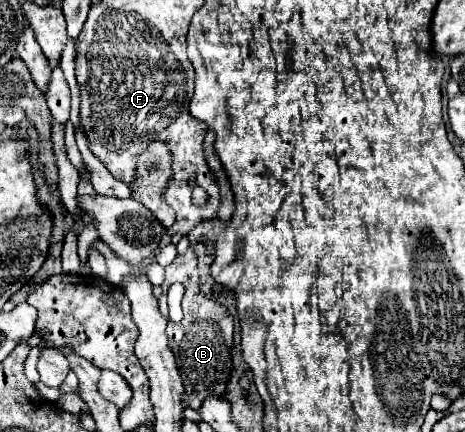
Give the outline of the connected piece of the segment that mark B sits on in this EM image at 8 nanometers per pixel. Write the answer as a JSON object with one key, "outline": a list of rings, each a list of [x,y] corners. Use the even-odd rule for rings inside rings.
{"outline":[[[187,249],[183,255],[177,255],[175,261],[167,267],[163,281],[163,295],[159,297],[159,309],[167,317],[167,289],[171,283],[181,281],[185,287],[183,295],[183,319],[179,323],[167,323],[169,347],[175,353],[185,393],[183,405],[191,409],[199,409],[203,399],[209,395],[223,395],[223,383],[231,373],[231,345],[233,345],[233,317],[229,311],[207,299],[199,289],[199,271],[197,271],[197,255],[193,249]]]}

